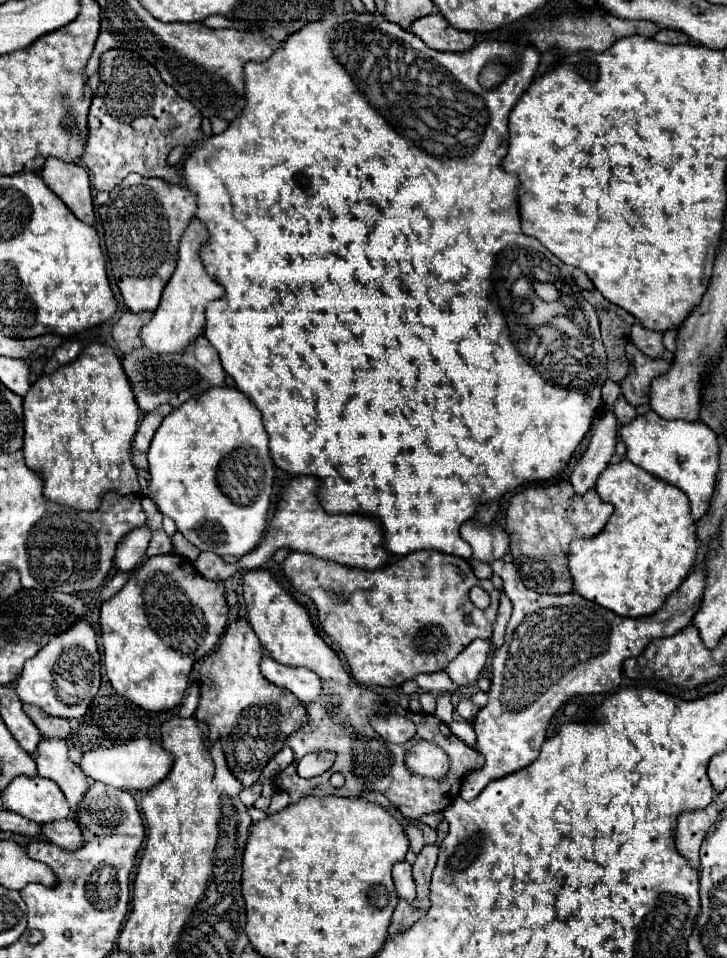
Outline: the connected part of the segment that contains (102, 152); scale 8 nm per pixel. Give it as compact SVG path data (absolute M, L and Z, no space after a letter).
M108 49L100 57L100 61L106 61L106 65L100 67L100 85L90 105L88 137L84 153L80 157L80 163L88 167L90 173L94 173L92 175L94 189L98 193L112 191L130 173L138 173L142 177L158 177L170 183L182 183L182 173L168 167L166 157L176 145L194 145L202 139L200 133L202 115L198 113L198 109L194 109L190 101L178 97L178 93L174 93L174 89L170 89L170 85L166 85L162 77L158 77L158 71L146 59L140 59L132 51Z

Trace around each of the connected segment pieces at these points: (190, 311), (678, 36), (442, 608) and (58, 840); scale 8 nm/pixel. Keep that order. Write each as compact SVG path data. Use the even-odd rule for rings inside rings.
M192 221L182 235L180 249L178 249L178 267L176 267L174 275L170 277L170 281L162 293L162 301L160 301L158 309L154 311L150 323L146 323L140 331L142 345L146 349L150 349L152 353L158 353L158 355L184 353L198 335L204 335L204 325L206 325L204 313L206 313L208 301L224 295L222 285L218 285L206 273L206 269L200 261L198 249L202 247L202 237L206 237L204 225L198 221Z
M660 29L660 31L654 35L654 41L658 41L658 43L688 43L690 39L688 39L682 31Z
M292 551L282 563L282 571L298 591L306 593L316 603L322 629L338 643L354 679L366 685L400 687L418 673L444 671L446 665L450 665L450 661L474 639L490 637L496 621L496 597L500 597L500 593L494 589L492 581L478 579L466 559L440 551L414 551L376 571L344 567L310 553ZM474 585L480 585L490 593L492 601L484 611L476 609L468 597L468 591Z
M72 817L54 821L54 823L46 823L46 825L42 825L42 829L44 829L46 839L64 851L76 851L84 845L82 827Z

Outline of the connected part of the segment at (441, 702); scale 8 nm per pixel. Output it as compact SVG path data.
M446 691L442 695L436 695L436 711L434 715L444 721L444 723L450 723L452 721L452 713L454 713L454 705L452 705L452 691Z

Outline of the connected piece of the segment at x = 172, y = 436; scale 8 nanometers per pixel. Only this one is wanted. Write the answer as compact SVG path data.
M216 387L176 407L162 421L152 439L148 449L148 473L146 497L150 497L158 511L170 517L178 531L200 551L242 559L260 543L272 497L274 463L268 451L268 433L262 427L261 413L242 391Z

